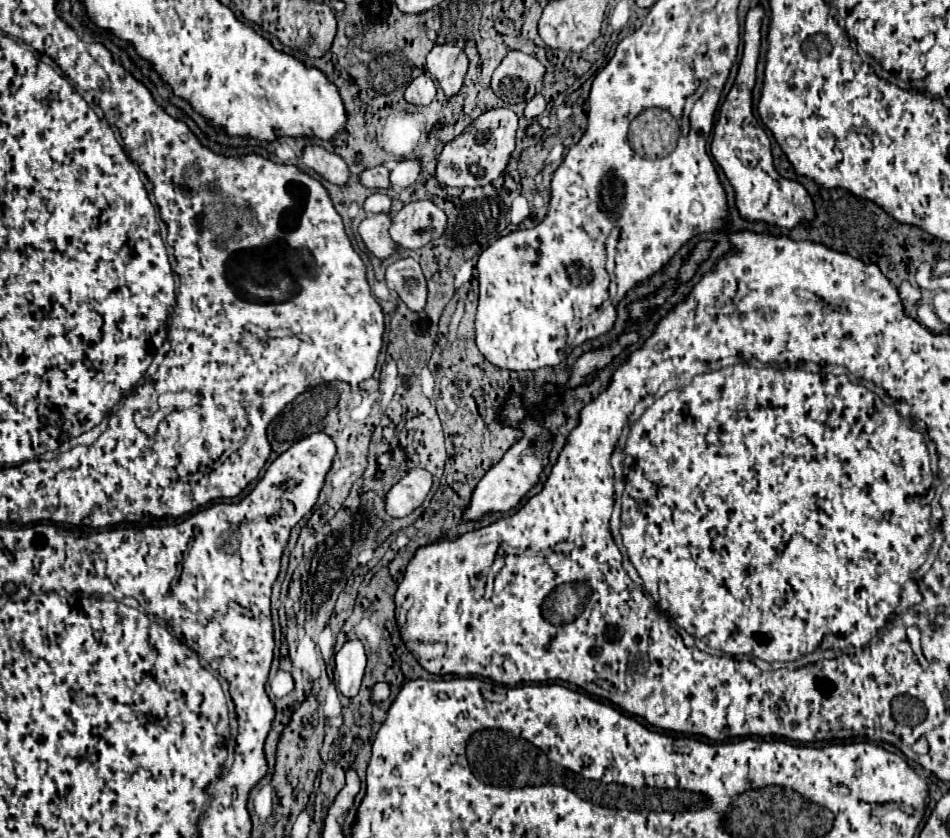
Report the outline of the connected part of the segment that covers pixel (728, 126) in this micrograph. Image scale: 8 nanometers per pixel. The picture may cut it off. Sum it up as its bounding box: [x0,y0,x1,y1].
[710,6,814,228]

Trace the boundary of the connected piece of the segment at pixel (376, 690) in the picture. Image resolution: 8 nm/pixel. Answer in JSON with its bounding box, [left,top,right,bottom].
[370,682,390,704]

